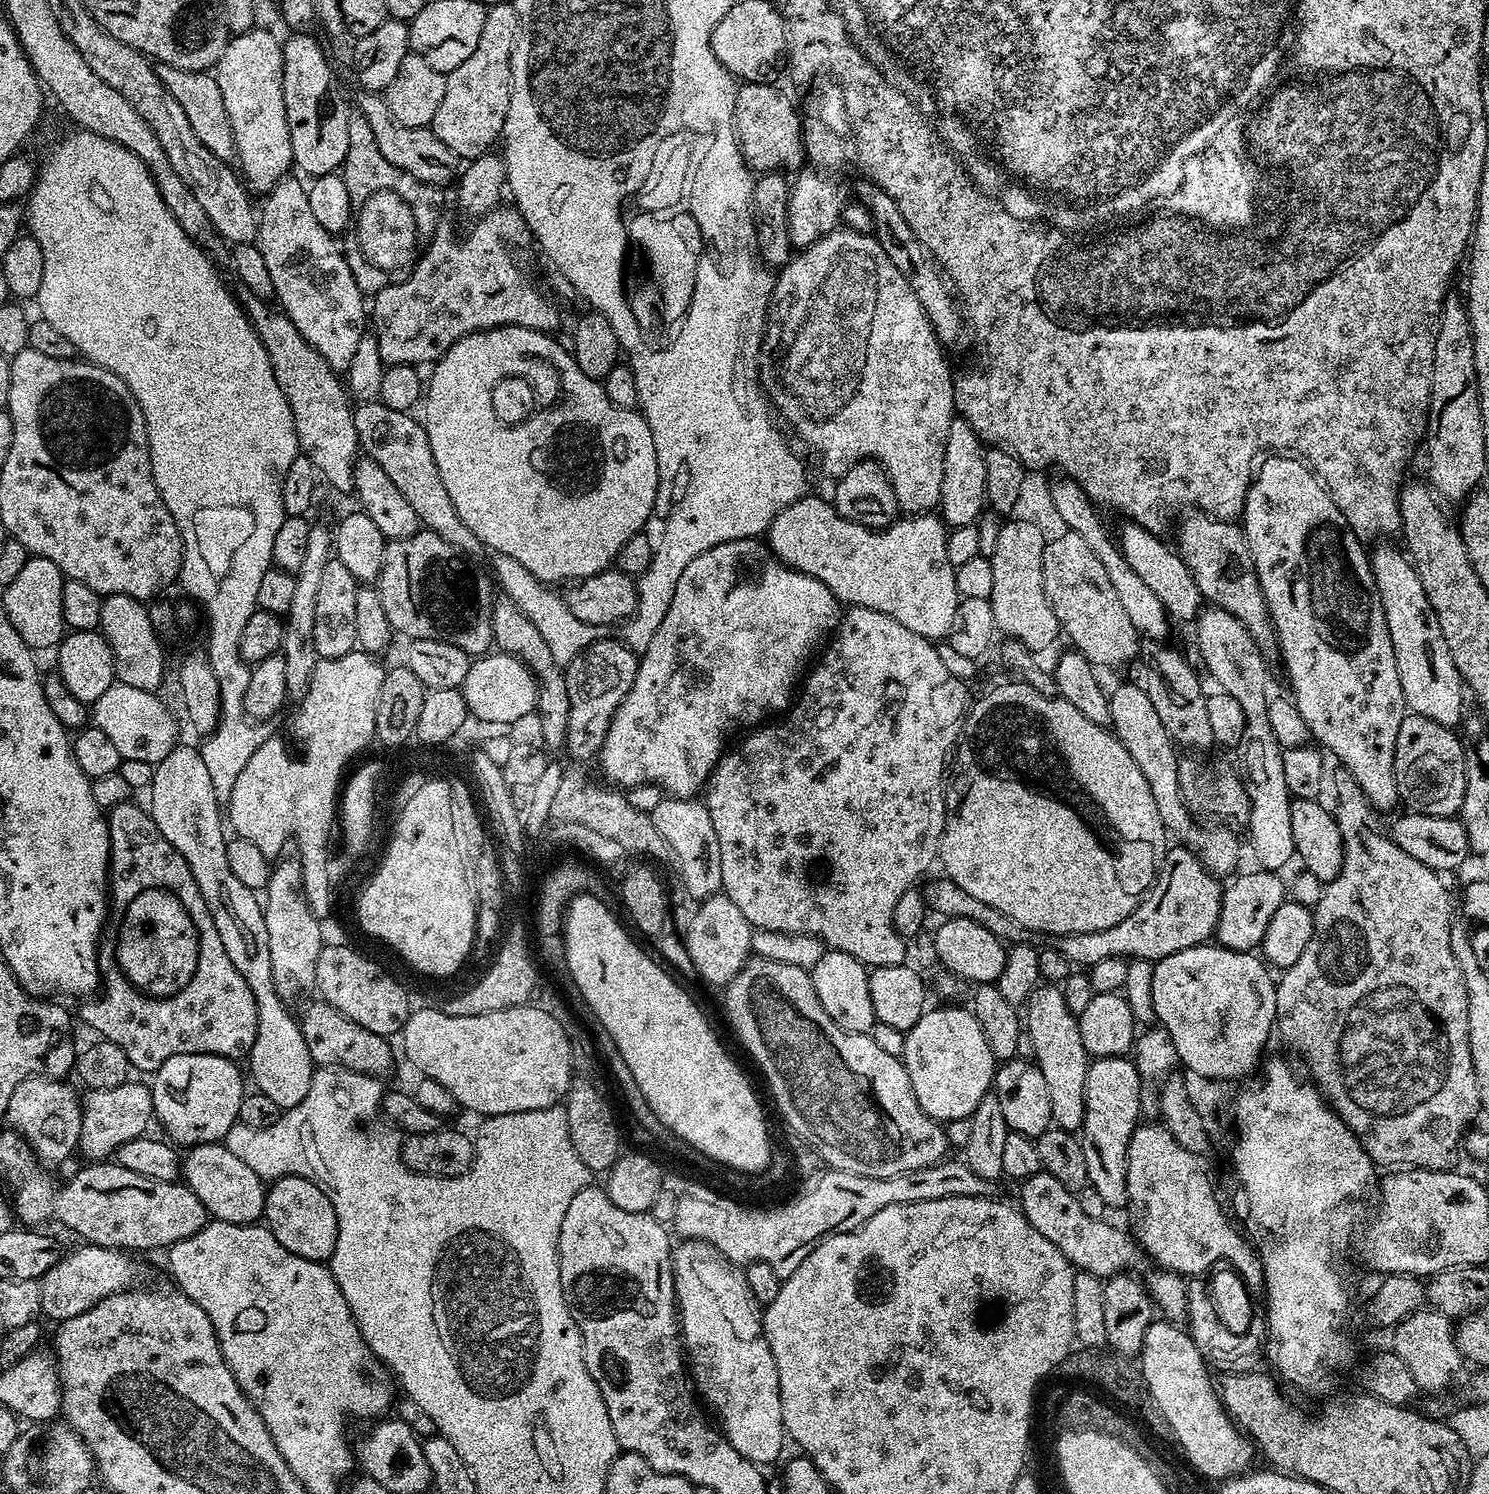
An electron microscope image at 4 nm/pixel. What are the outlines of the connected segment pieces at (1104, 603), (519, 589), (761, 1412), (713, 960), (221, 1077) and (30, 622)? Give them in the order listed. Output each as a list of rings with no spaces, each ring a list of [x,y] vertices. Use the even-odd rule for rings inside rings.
[[[1062,531],[1061,536],[1051,537],[1047,541],[1042,554],[1042,578],[1044,579],[1046,598],[1057,615],[1063,635],[1068,635],[1068,640],[1075,651],[1082,653],[1094,666],[1116,668],[1119,664],[1128,664],[1137,659],[1141,637],[1131,625],[1130,617],[1122,608],[1118,600],[1118,593],[1106,574],[1105,567],[1095,554],[1095,547],[1086,543],[1076,532]]]
[[[495,554],[491,559],[490,572],[499,591],[513,600],[518,610],[522,610],[522,614],[526,614],[526,618],[534,622],[534,626],[538,626],[542,638],[546,638],[546,646],[550,646],[550,654],[554,654],[554,658],[560,665],[566,666],[581,650],[588,648],[597,640],[598,629],[574,618],[574,614],[570,614],[565,597],[561,593],[559,596],[556,593],[559,591],[553,590],[538,578],[534,578],[534,574],[530,574],[530,570],[522,566],[522,562],[506,554]]]
[[[684,1240],[675,1245],[672,1254],[672,1273],[674,1274],[674,1286],[676,1287],[676,1299],[678,1301],[678,1319],[680,1322],[680,1335],[682,1337],[682,1348],[686,1353],[690,1376],[697,1390],[703,1398],[710,1404],[711,1408],[718,1414],[720,1420],[719,1427],[722,1434],[727,1438],[738,1454],[757,1466],[765,1466],[774,1461],[782,1452],[786,1445],[786,1433],[782,1422],[781,1396],[778,1390],[778,1372],[774,1366],[774,1358],[769,1350],[768,1343],[764,1337],[764,1321],[762,1319],[761,1305],[757,1304],[756,1299],[750,1294],[750,1286],[746,1286],[746,1278],[743,1271],[732,1261],[725,1258],[714,1246],[710,1246],[701,1240]]]
[[[723,894],[708,897],[699,905],[696,917],[688,924],[688,933],[683,933],[682,939],[690,958],[696,967],[696,976],[708,984],[727,986],[732,979],[744,969],[752,951],[752,933],[754,931],[748,919]]]
[[[174,1054],[174,1058],[166,1058],[166,1062],[162,1062],[162,1066],[150,1080],[152,1111],[158,1124],[160,1120],[161,1126],[168,1131],[166,1136],[169,1141],[177,1145],[184,1144],[183,1146],[223,1141],[230,1126],[238,1123],[242,1098],[246,1095],[245,1073],[242,1068],[240,1073],[239,1067],[241,1068],[241,1065],[237,1061],[214,1054]]]
[[[32,556],[22,566],[22,571],[18,573],[18,578],[10,582],[3,589],[4,600],[2,607],[10,618],[14,630],[33,650],[39,648],[55,649],[66,635],[66,625],[62,614],[62,586],[66,577],[63,572],[50,562],[50,558]]]

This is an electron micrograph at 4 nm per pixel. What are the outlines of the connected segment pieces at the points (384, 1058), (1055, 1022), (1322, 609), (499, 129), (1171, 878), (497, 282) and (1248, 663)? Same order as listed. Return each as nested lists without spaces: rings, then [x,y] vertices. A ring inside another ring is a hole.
[[[315,1002],[305,1010],[300,1020],[300,1029],[306,1038],[306,1050],[310,1050],[313,1065],[325,1068],[349,1068],[367,1076],[384,1078],[392,1068],[392,1048],[389,1037],[374,1034],[374,1030],[366,1030],[366,1026],[358,1026],[346,1014],[329,1004]]]
[[[1040,986],[1029,997],[1026,1003],[1026,1030],[1030,1034],[1030,1042],[1034,1042],[1034,1062],[1042,1070],[1042,1078],[1046,1078],[1046,1086],[1050,1089],[1050,1110],[1052,1123],[1057,1128],[1065,1128],[1067,1132],[1076,1132],[1084,1127],[1084,1091],[1086,1090],[1086,1074],[1090,1057],[1082,1046],[1080,1021],[1066,1006],[1063,991],[1056,986]]]
[[[1288,454],[1269,456],[1272,457],[1261,468],[1259,465],[1255,469],[1252,483],[1248,486],[1248,493],[1244,499],[1242,527],[1246,542],[1250,546],[1250,554],[1254,558],[1258,582],[1262,586],[1262,594],[1266,598],[1268,613],[1276,628],[1278,656],[1281,661],[1284,659],[1284,668],[1288,671],[1288,684],[1292,687],[1290,696],[1296,701],[1298,714],[1302,714],[1302,718],[1306,718],[1309,737],[1317,745],[1323,746],[1325,749],[1328,747],[1340,759],[1339,763],[1352,775],[1354,782],[1358,782],[1358,786],[1366,794],[1368,803],[1376,809],[1377,813],[1384,814],[1384,812],[1390,811],[1395,804],[1401,803],[1396,771],[1394,770],[1394,750],[1398,742],[1398,726],[1402,726],[1406,715],[1406,705],[1402,694],[1402,682],[1398,674],[1398,662],[1394,662],[1394,646],[1390,642],[1390,630],[1386,626],[1386,614],[1382,610],[1382,598],[1378,594],[1370,556],[1360,537],[1352,533],[1352,527],[1346,522],[1342,510],[1338,510],[1338,506],[1334,506],[1334,498],[1330,498],[1328,489],[1324,487],[1324,481],[1312,471],[1305,461],[1293,458]]]
[[[515,3],[491,5],[486,14],[486,26],[482,26],[478,50],[474,50],[474,54],[470,54],[458,70],[447,73],[446,94],[430,127],[461,161],[477,160],[482,154],[493,151],[492,143],[495,140],[497,143],[504,135],[504,123],[512,97],[510,62],[519,32],[520,19]]]
[[[1186,846],[1169,847],[1160,861],[1160,870],[1156,873],[1156,881],[1144,895],[1140,905],[1134,909],[1118,926],[1110,926],[1110,930],[1094,930],[1086,934],[1066,934],[1055,937],[1054,946],[1074,966],[1088,964],[1094,966],[1102,962],[1102,958],[1118,958],[1119,956],[1132,960],[1157,961],[1170,954],[1178,954],[1178,950],[1193,948],[1213,939],[1216,924],[1219,922],[1222,884],[1211,872],[1207,872],[1204,864]]]
[[[497,206],[492,209],[491,212],[487,212],[483,218],[477,219],[476,224],[468,232],[468,237],[465,240],[459,240],[456,237],[456,232],[450,225],[444,224],[445,222],[437,223],[436,233],[432,236],[432,241],[425,248],[424,253],[420,256],[413,266],[412,271],[404,277],[398,284],[384,284],[381,287],[381,292],[377,294],[376,301],[371,301],[370,304],[370,324],[374,329],[374,335],[378,342],[378,351],[382,353],[385,365],[390,364],[411,364],[413,366],[421,366],[420,364],[431,365],[433,362],[440,359],[440,357],[446,354],[446,350],[450,350],[450,346],[458,338],[462,338],[466,334],[471,332],[484,332],[488,328],[502,328],[505,324],[513,324],[514,326],[522,326],[523,328],[529,328],[530,330],[538,330],[539,332],[546,332],[549,334],[555,333],[556,327],[560,324],[560,312],[556,309],[556,304],[552,300],[547,300],[546,297],[540,293],[538,285],[532,281],[532,276],[526,269],[520,268],[520,264],[516,261],[516,247],[519,244],[524,244],[530,240],[530,233],[528,226],[524,221],[524,217],[516,211],[515,207]]]
[[[1208,606],[1201,611],[1195,621],[1196,644],[1200,647],[1200,660],[1208,667],[1208,672],[1217,680],[1219,691],[1230,694],[1235,698],[1242,711],[1246,714],[1246,731],[1242,734],[1242,742],[1238,749],[1240,764],[1238,763],[1238,775],[1244,782],[1244,789],[1248,795],[1250,805],[1250,821],[1252,820],[1252,856],[1257,860],[1259,867],[1267,872],[1279,873],[1296,856],[1296,843],[1294,842],[1294,830],[1290,830],[1290,810],[1293,797],[1286,786],[1286,774],[1282,770],[1282,754],[1284,749],[1280,747],[1278,738],[1274,738],[1274,730],[1270,730],[1270,718],[1266,718],[1266,710],[1270,699],[1268,692],[1268,668],[1269,661],[1265,660],[1260,648],[1250,638],[1250,630],[1242,626],[1242,622],[1234,614],[1215,606]]]

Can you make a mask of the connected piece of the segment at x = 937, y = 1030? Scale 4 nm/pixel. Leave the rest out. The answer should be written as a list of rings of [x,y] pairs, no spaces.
[[[929,1007],[918,1023],[904,1033],[904,1040],[904,1069],[918,1098],[918,1106],[937,1122],[967,1121],[993,1087],[998,1067],[990,1042],[986,1042],[986,1034],[982,1034],[982,1026],[978,1026],[971,1007]]]

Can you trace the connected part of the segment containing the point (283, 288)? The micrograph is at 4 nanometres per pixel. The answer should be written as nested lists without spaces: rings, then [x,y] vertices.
[[[292,179],[278,181],[263,197],[264,209],[260,208],[258,212],[259,232],[255,245],[270,270],[270,282],[274,282],[275,299],[279,307],[288,315],[290,322],[298,326],[302,338],[306,338],[306,342],[310,342],[310,346],[314,346],[314,350],[326,358],[330,367],[337,374],[344,374],[350,366],[350,358],[354,358],[358,342],[362,342],[366,334],[366,300],[364,304],[360,284],[356,281],[357,273],[350,260],[348,264],[347,258],[340,253],[336,245],[337,237],[323,229],[321,223],[314,218],[310,202],[307,201],[307,187]]]

